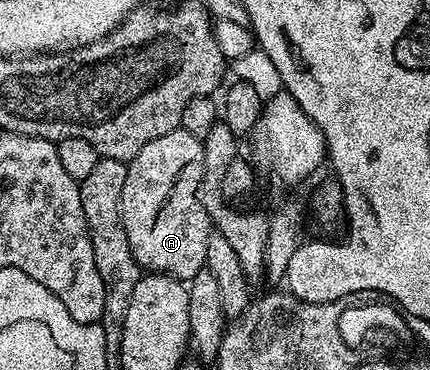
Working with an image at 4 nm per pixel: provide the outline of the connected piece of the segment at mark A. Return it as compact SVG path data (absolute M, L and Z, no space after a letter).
M179 129L170 133L162 133L162 137L154 137L128 163L128 172L126 173L126 185L122 185L122 221L126 229L126 241L130 241L130 253L138 261L138 265L145 272L159 273L161 275L173 275L175 279L181 281L191 281L200 271L205 270L204 262L206 261L206 241L210 241L213 233L212 222L206 213L206 209L200 200L200 186L202 185L202 173L204 172L204 144L201 139L194 137L190 133Z

